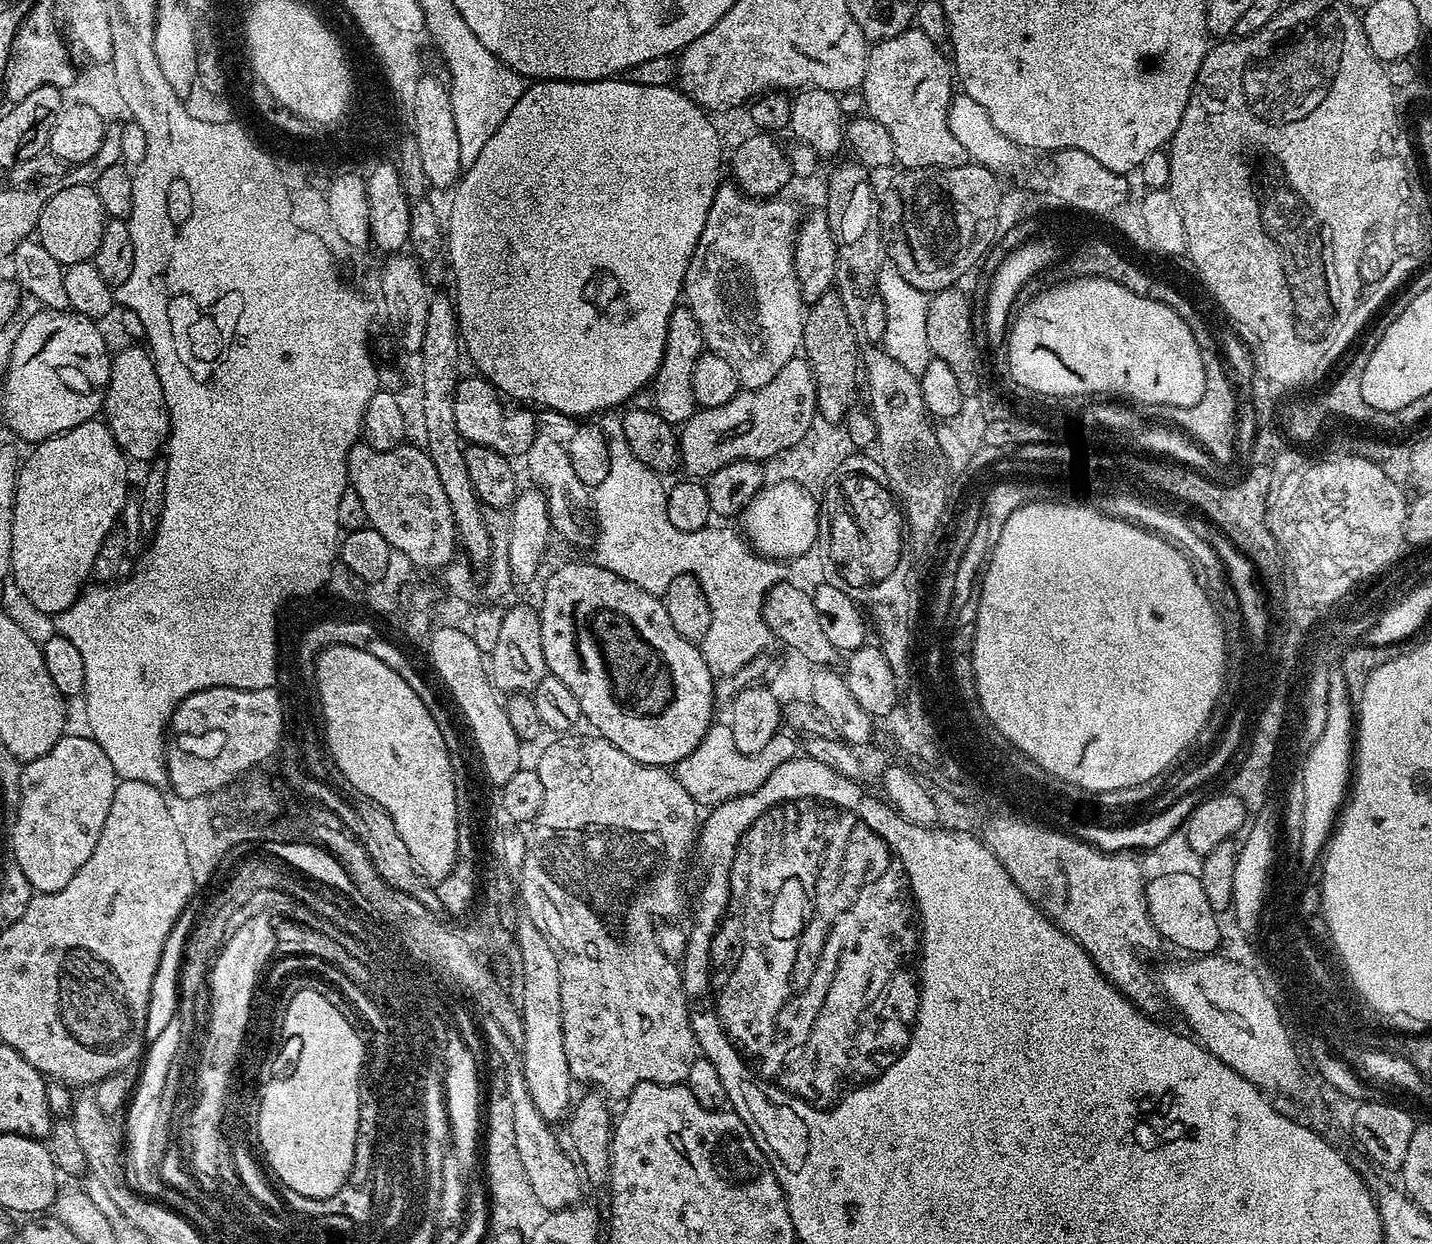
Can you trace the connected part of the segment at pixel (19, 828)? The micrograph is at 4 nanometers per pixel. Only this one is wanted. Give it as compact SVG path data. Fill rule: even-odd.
M65 734L53 748L46 754L42 754L42 758L27 761L23 765L20 773L20 803L15 805L16 825L12 828L12 852L16 855L14 864L21 868L29 879L30 886L37 892L57 892L62 890L70 882L70 878L74 878L74 874L78 874L78 870L82 870L82 866L86 862L86 858L90 858L90 854L94 854L94 846L98 846L98 838L102 834L102 826L106 826L106 814L110 814L110 802L114 802L114 790L118 783L118 777L114 766L110 766L110 758L106 758L106 754L102 750L102 746L98 746L98 742L94 742L92 737L87 734L81 736L71 736Z

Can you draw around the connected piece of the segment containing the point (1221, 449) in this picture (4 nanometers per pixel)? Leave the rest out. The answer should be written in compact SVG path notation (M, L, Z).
M1160 288L1156 294L1164 303L1171 306L1181 318L1190 326L1190 330L1194 334L1194 338L1200 347L1202 354L1202 362L1204 363L1204 373L1206 374L1206 390L1202 394L1202 398L1197 402L1197 406L1191 411L1175 411L1171 415L1172 420L1185 436L1194 438L1198 436L1200 440L1208 445L1208 448L1215 452L1218 462L1228 462L1229 452L1232 449L1232 394L1229 391L1233 386L1233 381L1229 375L1221 375L1219 364L1216 362L1216 356L1212 356L1212 340L1208 337L1208 332L1205 332L1204 325L1200 320L1193 316L1192 308L1180 299L1180 290L1174 288L1167 291L1166 288Z

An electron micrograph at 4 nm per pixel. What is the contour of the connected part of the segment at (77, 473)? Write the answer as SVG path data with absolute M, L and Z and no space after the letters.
M100 418L87 420L70 430L60 432L57 436L50 437L48 440L41 440L33 448L36 449L29 456L27 453L26 459L21 463L20 477L16 483L16 501L12 511L12 567L10 576L25 591L26 597L30 598L38 610L47 614L55 614L69 608L84 591L86 587L84 579L89 579L92 576L94 558L98 555L102 542L117 527L116 519L119 518L120 511L123 510L124 503L128 500L128 467L130 464L124 451L116 445L114 434Z

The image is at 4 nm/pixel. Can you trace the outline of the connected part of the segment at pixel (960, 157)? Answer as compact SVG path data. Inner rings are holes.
M910 26L905 32L897 31L894 38L877 39L875 43L868 49L868 65L866 66L866 74L862 85L862 93L864 92L864 104L867 115L873 116L878 122L882 122L882 126L886 126L886 131L890 133L890 139L894 141L894 154L896 155L896 164L901 169L906 168L953 168L960 166L969 161L966 150L959 145L958 140L949 132L948 114L949 104L954 95L954 68L950 63L949 57L940 53L941 45L937 41L926 38L926 34L922 34L922 30L915 26Z

